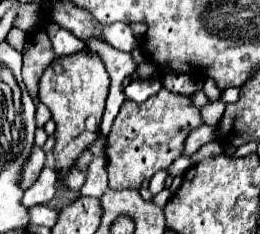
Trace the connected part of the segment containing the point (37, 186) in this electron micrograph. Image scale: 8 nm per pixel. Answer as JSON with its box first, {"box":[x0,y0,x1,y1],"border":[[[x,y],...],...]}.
{"box":[20,167,58,209],"border":[[[44,167],[44,171],[38,177],[38,181],[30,189],[24,191],[24,197],[22,197],[20,203],[26,209],[36,207],[36,205],[46,205],[54,197],[56,189],[58,189],[58,175],[56,175],[56,171],[52,167]]]}

